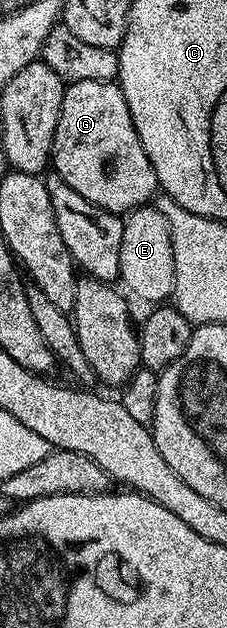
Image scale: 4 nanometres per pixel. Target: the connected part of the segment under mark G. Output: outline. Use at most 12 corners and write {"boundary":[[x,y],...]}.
{"boundary":[[117,81],[65,87],[52,170],[119,216],[159,189]]}

